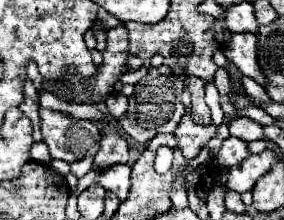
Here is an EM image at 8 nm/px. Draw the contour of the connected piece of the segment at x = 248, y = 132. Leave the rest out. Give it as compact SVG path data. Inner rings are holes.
M236 118L230 122L230 134L236 138L242 138L246 142L264 138L264 126L252 118Z

